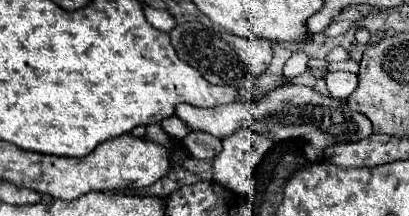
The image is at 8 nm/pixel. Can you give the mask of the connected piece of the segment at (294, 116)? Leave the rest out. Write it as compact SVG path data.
M284 84L278 86L276 90L268 92L262 98L256 100L246 100L246 102L230 102L224 106L218 106L216 110L202 110L190 104L180 104L176 108L176 116L196 132L206 132L216 138L226 138L232 136L238 128L252 128L254 132L266 134L270 140L280 142L280 140L292 140L292 138L302 138L304 144L304 154L310 162L318 162L324 156L324 150L334 144L350 144L364 140L372 134L372 122L360 114L352 112L346 104L346 100L320 94L314 88L300 86L300 84Z

